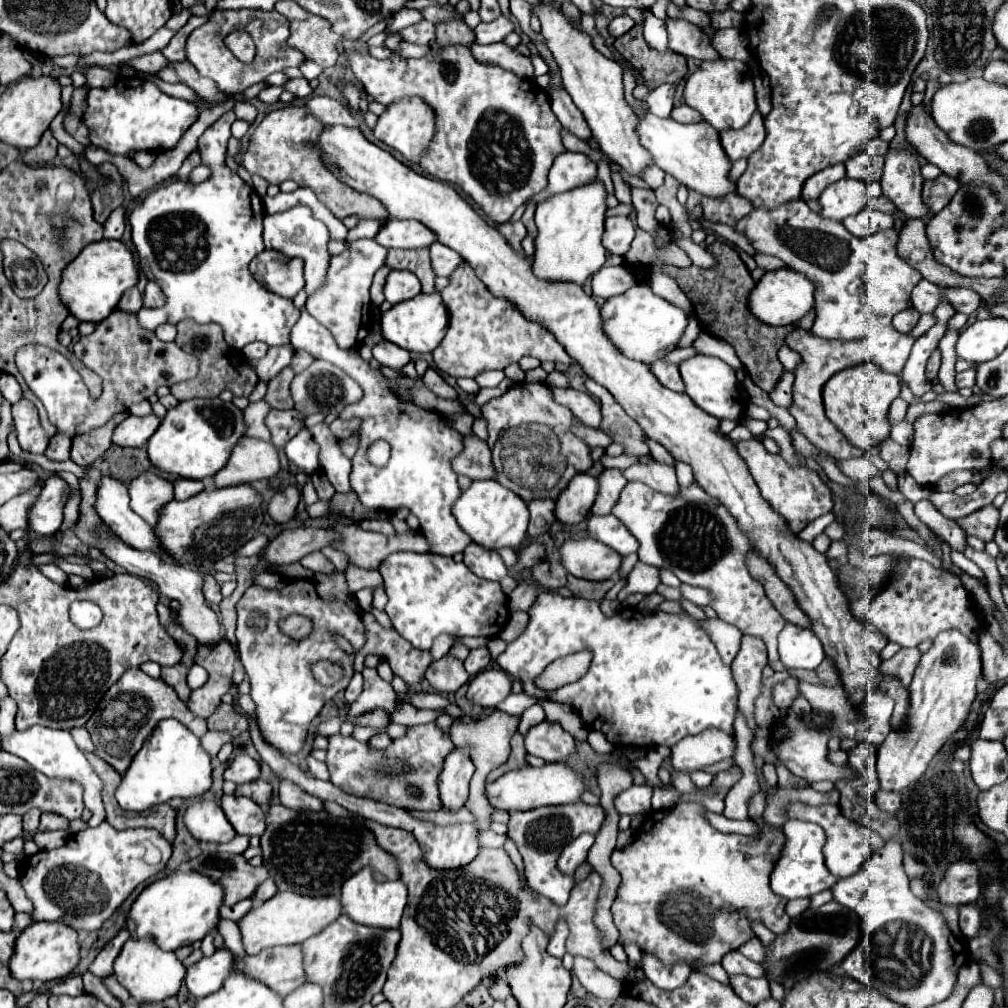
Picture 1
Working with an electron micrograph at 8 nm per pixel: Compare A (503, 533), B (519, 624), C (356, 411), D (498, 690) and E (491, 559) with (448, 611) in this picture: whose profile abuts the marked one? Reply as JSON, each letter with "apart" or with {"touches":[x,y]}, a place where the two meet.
{"A":"apart","B":{"touches":[507,624]},"C":{"touches":[440,555]},"D":"apart","E":{"touches":[477,575]}}

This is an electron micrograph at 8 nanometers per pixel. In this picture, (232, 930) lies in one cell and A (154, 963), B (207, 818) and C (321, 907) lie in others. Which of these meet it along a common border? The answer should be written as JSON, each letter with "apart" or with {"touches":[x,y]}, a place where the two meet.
{"A":"apart","B":"apart","C":{"touches":[241,939]}}

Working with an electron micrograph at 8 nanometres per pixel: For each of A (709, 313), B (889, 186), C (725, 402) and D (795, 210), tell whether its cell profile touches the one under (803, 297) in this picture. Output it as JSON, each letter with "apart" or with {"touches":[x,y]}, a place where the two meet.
{"A":{"touches":[757,317]},"B":"apart","C":"apart","D":{"touches":[807,278]}}

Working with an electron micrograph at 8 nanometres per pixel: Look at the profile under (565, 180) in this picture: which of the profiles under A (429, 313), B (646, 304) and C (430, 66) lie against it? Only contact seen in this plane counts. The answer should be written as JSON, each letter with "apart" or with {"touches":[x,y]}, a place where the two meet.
{"A":"apart","B":"apart","C":{"touches":[547,175]}}

